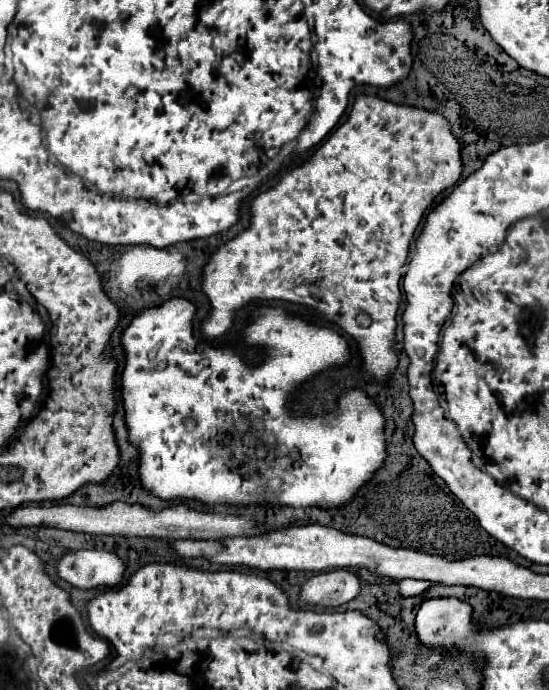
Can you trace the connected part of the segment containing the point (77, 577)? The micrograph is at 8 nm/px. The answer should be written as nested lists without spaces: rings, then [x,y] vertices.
[[[85,549],[67,553],[57,565],[59,577],[79,589],[111,589],[123,581],[125,561],[109,551]]]

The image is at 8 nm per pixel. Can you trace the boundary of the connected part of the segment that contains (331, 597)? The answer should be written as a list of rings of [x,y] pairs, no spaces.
[[[335,569],[335,571],[313,575],[301,587],[299,597],[307,605],[339,607],[351,601],[359,591],[361,591],[361,583],[359,583],[357,573],[347,571],[347,569]]]

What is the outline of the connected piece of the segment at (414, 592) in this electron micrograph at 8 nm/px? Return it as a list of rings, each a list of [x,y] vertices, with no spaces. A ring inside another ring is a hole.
[[[403,579],[397,583],[401,597],[417,597],[425,593],[431,585],[433,585],[431,581],[421,581],[421,579]]]

